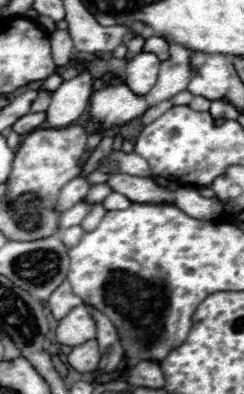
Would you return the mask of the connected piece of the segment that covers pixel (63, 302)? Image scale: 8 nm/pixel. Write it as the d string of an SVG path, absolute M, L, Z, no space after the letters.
M63 282L47 300L49 304L49 310L53 314L55 320L61 320L65 314L69 314L69 310L73 310L75 306L81 306L81 298L77 298L73 292L71 292L71 286L69 282Z

